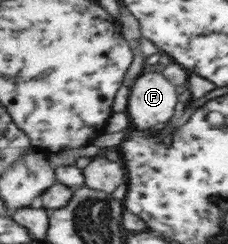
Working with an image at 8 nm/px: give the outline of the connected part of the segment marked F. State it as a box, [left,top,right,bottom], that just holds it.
[127,68,180,131]

